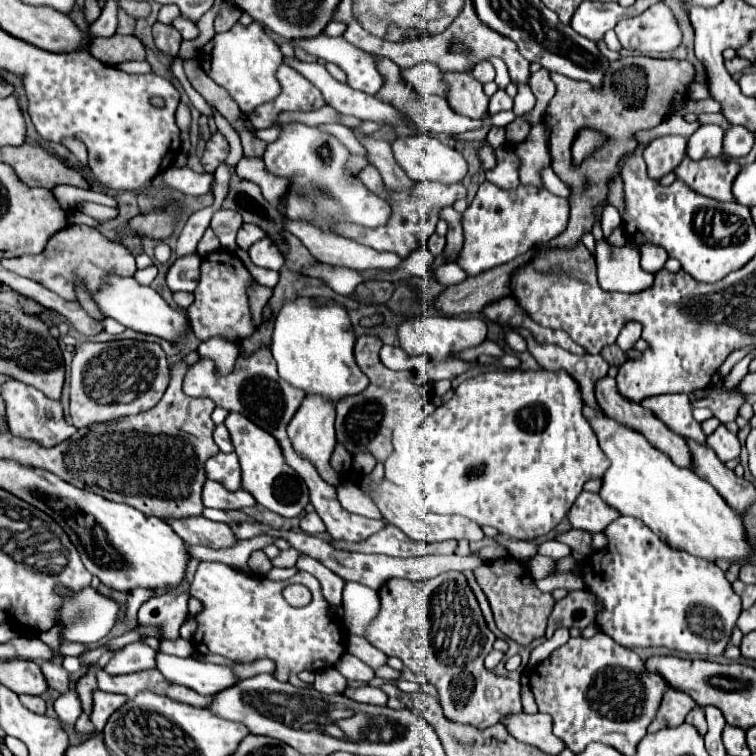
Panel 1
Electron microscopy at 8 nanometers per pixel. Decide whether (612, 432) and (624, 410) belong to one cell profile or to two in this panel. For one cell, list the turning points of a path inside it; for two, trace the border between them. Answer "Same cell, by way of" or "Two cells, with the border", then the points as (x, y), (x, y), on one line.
Two cells, with the border (602, 411), (618, 423), (624, 424), (642, 434), (651, 446), (667, 454), (673, 461), (673, 464), (676, 464), (679, 468), (684, 468)

